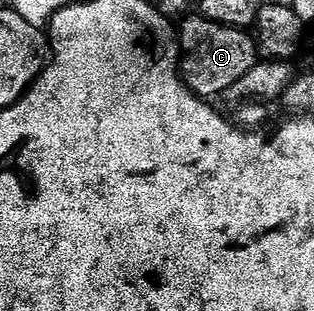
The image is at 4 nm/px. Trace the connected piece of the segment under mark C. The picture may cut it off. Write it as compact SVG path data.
M205 17L186 19L182 23L182 32L178 35L178 47L182 50L182 60L176 63L176 71L187 89L199 97L221 96L248 69L252 69L259 58L255 40L250 39L245 30L237 27L225 27Z

